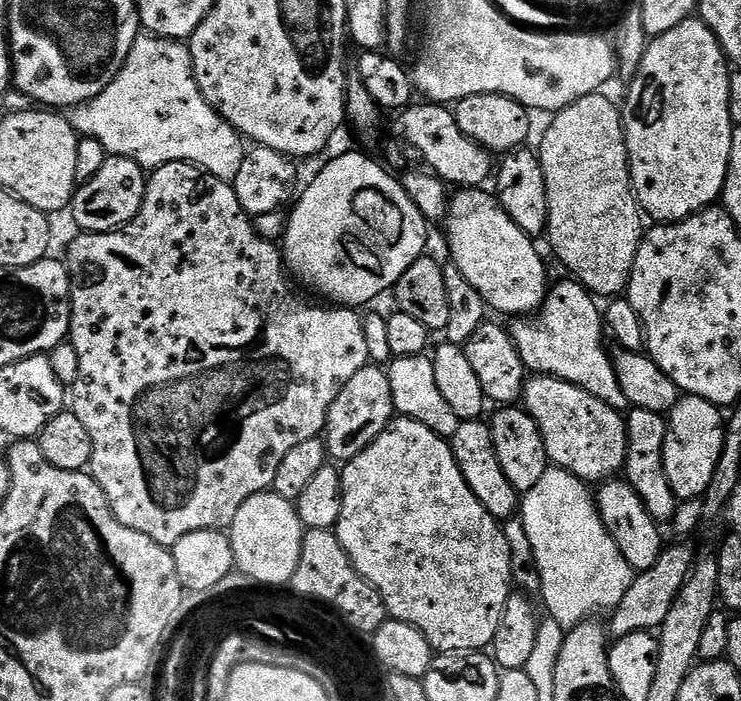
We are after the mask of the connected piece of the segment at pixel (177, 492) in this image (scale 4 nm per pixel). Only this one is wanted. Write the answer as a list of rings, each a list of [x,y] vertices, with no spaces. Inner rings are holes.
[[[182,161],[170,162],[153,171],[146,180],[144,201],[140,207],[140,213],[129,224],[117,228],[115,232],[85,232],[77,237],[77,240],[68,248],[68,256],[66,255],[68,272],[72,275],[73,281],[80,283],[81,280],[84,283],[81,288],[79,285],[72,289],[72,321],[68,327],[68,334],[74,350],[78,350],[78,382],[74,382],[70,386],[70,411],[78,418],[78,422],[82,422],[82,426],[86,426],[86,434],[90,434],[90,442],[92,443],[90,475],[95,478],[98,486],[106,494],[108,505],[111,506],[112,513],[116,515],[118,522],[122,522],[122,526],[130,526],[130,530],[138,530],[138,534],[146,534],[146,538],[154,538],[154,542],[159,544],[171,546],[178,542],[178,538],[198,530],[227,529],[231,525],[234,514],[238,514],[242,502],[246,502],[246,498],[271,489],[274,478],[278,474],[278,466],[282,466],[282,458],[286,454],[290,454],[290,450],[294,450],[294,446],[298,446],[298,442],[317,439],[323,433],[324,423],[328,421],[328,411],[334,398],[338,398],[342,386],[346,386],[346,382],[350,382],[350,378],[354,378],[354,374],[358,374],[358,370],[362,370],[369,363],[366,338],[363,336],[363,319],[356,318],[355,320],[352,317],[353,309],[348,306],[325,306],[323,303],[320,303],[321,305],[307,304],[306,301],[299,300],[292,293],[291,286],[288,285],[289,277],[286,275],[286,265],[281,249],[273,241],[257,234],[253,217],[244,212],[238,202],[238,195],[235,194],[233,185],[227,180],[219,180],[214,174],[204,172],[194,164]]]

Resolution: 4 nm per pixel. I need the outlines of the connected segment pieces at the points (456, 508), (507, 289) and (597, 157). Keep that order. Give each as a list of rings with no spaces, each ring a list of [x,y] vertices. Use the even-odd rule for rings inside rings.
[[[403,418],[393,419],[388,429],[370,446],[366,446],[362,454],[358,454],[343,465],[340,481],[342,482],[342,514],[334,529],[336,537],[342,542],[348,557],[352,559],[352,565],[368,579],[368,583],[379,590],[384,605],[388,607],[389,617],[417,628],[430,642],[433,650],[440,654],[478,652],[487,649],[498,630],[504,607],[513,591],[512,586],[514,587],[511,550],[504,537],[503,527],[486,511],[482,502],[474,498],[470,486],[466,486],[466,478],[462,478],[462,470],[454,458],[451,443],[445,437],[434,434],[434,430],[422,426],[422,422]]]
[[[466,188],[451,197],[448,205],[448,248],[452,251],[451,263],[457,270],[478,290],[478,294],[484,300],[489,309],[496,312],[505,312],[508,318],[524,318],[535,313],[544,303],[544,297],[548,294],[550,279],[546,267],[546,260],[540,257],[540,252],[535,248],[533,237],[527,236],[513,220],[510,214],[500,204],[499,199],[491,191],[484,192],[480,188]]]
[[[600,92],[578,98],[551,117],[540,140],[538,155],[546,178],[548,195],[548,230],[546,240],[552,243],[555,259],[562,261],[569,273],[597,297],[616,298],[628,287],[632,267],[640,249],[646,224],[640,221],[642,209],[632,191],[632,174],[628,166],[628,148],[624,145],[622,112]]]

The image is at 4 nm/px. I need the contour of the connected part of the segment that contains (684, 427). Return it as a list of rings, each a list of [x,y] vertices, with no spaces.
[[[681,395],[672,411],[667,413],[668,433],[664,443],[664,469],[666,478],[674,490],[677,501],[699,500],[710,486],[710,478],[714,478],[714,470],[718,466],[718,458],[724,449],[725,417],[720,417],[721,409],[717,405],[706,402],[697,396]]]

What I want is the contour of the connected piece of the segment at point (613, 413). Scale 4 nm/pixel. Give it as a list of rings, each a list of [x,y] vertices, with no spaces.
[[[533,375],[524,385],[522,404],[528,415],[534,418],[542,434],[546,454],[555,467],[564,468],[585,482],[607,482],[623,469],[628,453],[625,417],[617,409],[606,406],[606,402],[594,398],[594,394],[553,376]]]

